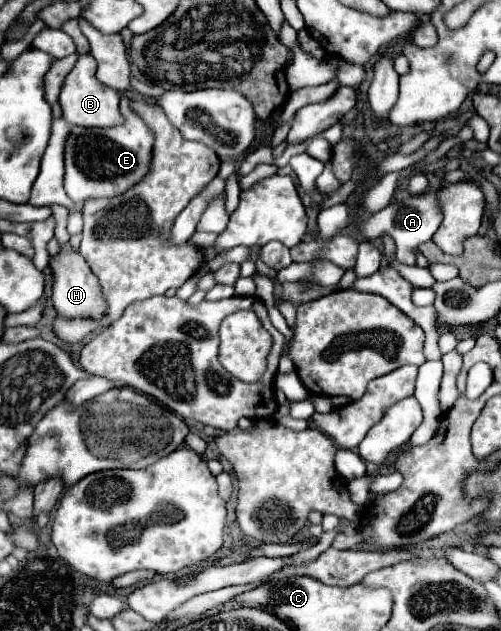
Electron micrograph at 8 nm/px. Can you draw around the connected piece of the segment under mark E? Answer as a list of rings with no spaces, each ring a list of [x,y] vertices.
[[[128,97],[122,99],[120,111],[124,115],[124,125],[112,129],[86,129],[72,127],[66,141],[66,175],[64,189],[74,203],[84,203],[86,199],[116,197],[126,189],[134,187],[150,171],[154,135],[142,117],[132,109]]]

